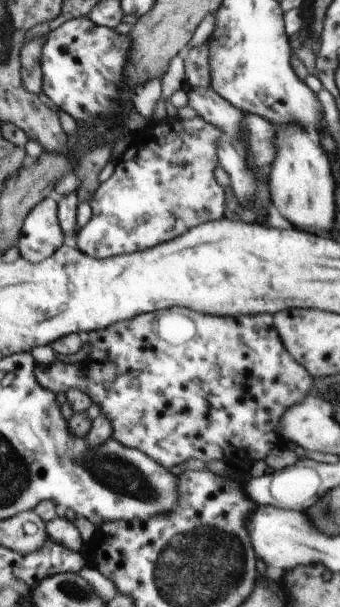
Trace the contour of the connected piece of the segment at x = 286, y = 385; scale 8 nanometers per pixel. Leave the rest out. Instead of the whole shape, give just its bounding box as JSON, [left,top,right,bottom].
[34,307,313,468]

